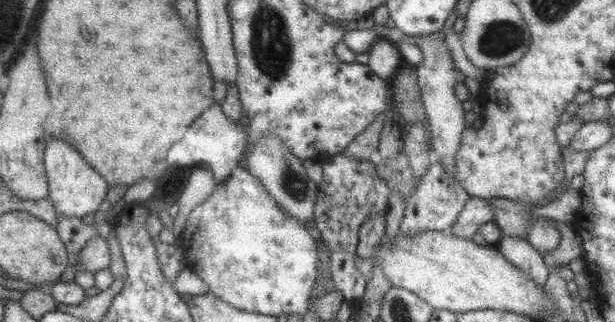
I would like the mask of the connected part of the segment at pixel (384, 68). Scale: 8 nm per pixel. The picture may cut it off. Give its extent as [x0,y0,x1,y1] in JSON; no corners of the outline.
[367,38,404,80]

